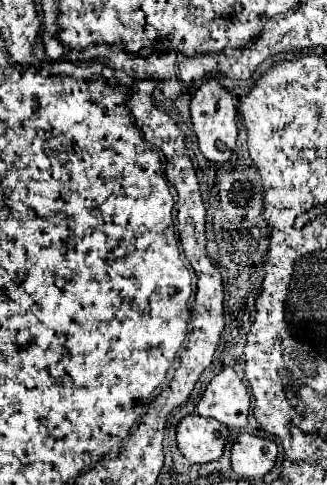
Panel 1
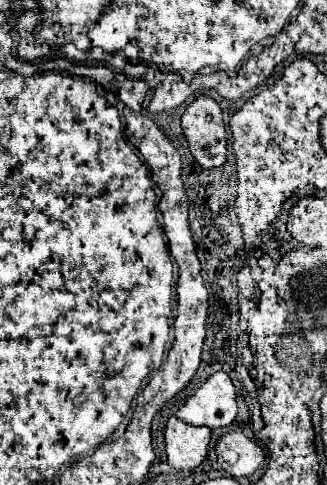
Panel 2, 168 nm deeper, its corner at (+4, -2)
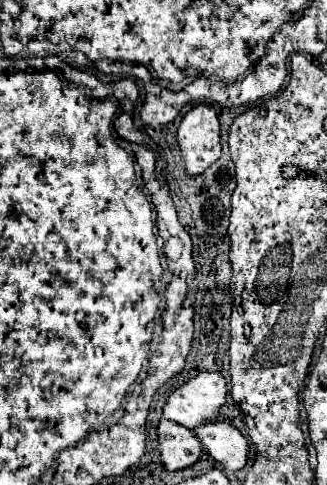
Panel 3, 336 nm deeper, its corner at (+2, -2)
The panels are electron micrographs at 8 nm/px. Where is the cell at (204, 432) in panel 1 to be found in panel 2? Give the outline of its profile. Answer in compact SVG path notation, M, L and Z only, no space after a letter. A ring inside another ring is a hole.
M170 417L164 427L168 465L174 469L198 467L206 459L210 437L208 427L192 427Z

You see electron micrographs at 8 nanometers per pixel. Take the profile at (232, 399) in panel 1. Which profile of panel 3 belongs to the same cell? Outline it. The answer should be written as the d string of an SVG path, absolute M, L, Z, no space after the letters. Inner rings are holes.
M202 371L168 397L164 417L188 429L196 429L222 415L226 395L226 379L220 373Z

